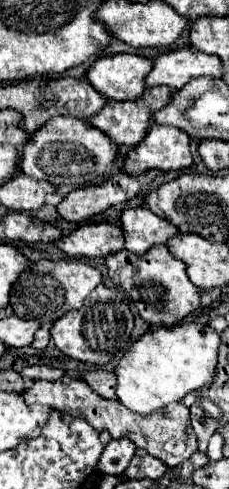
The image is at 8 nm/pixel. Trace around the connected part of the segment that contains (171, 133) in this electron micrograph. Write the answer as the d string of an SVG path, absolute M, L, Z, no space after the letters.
M153 125L147 137L125 159L125 173L141 175L149 169L179 171L193 165L189 135L177 127Z

